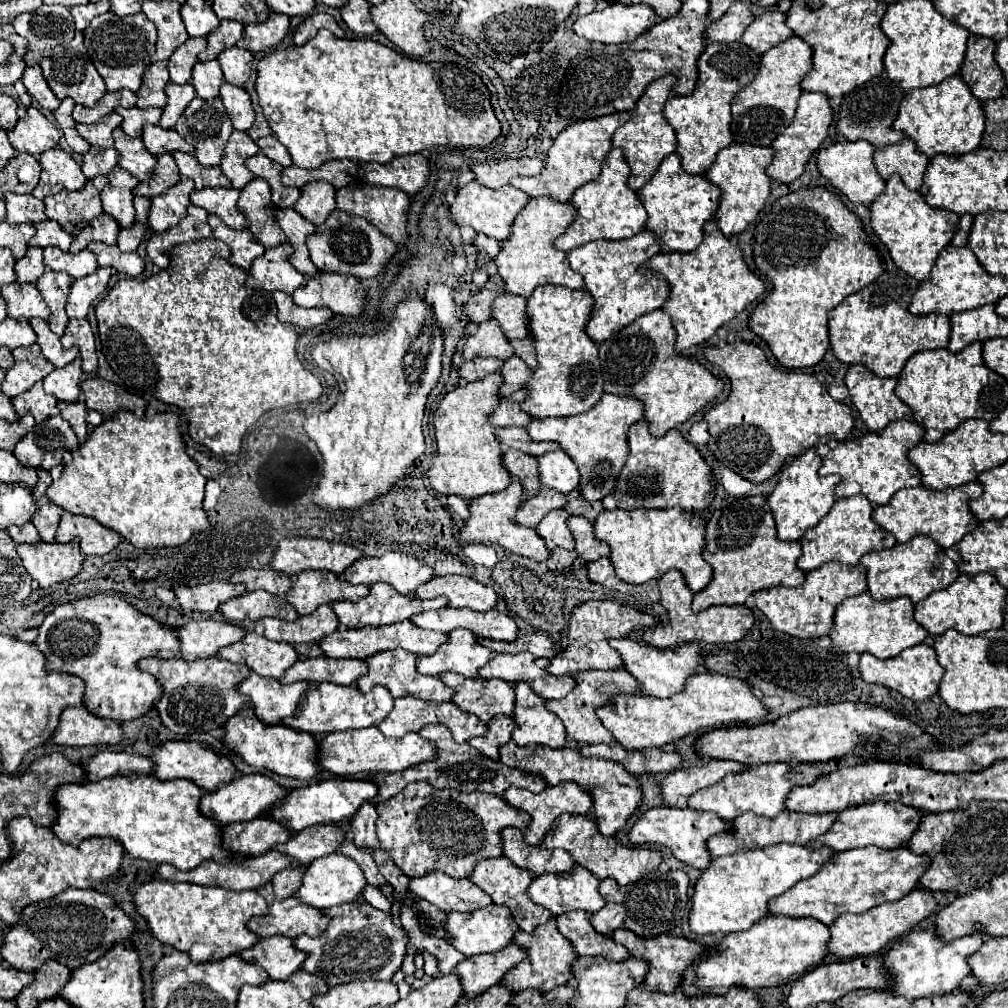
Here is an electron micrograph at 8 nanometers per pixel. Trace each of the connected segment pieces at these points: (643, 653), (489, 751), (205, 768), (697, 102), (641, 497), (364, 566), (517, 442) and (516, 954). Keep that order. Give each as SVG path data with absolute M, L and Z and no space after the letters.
M618 638L608 640L614 650L618 650L622 658L624 670L630 672L630 676L638 682L638 694L642 696L656 696L656 698L668 698L670 694L676 694L684 688L684 682L688 676L694 676L696 672L702 672L702 656L698 644L678 644L670 648L656 648L644 642L636 642L630 638Z
M496 716L486 726L488 726L486 734L468 740L468 744L472 744L486 758L496 760L498 758L498 748L502 744L510 742L510 736L514 732L514 720L512 720L512 716Z
M172 740L172 742L160 744L158 748L152 750L150 758L154 762L152 774L158 780L184 778L184 780L192 780L200 790L206 790L206 792L216 790L222 782L230 782L236 776L236 768L228 758L218 756L214 750L210 750L208 746L202 746L198 742L174 742Z
M740 42L728 44L708 44L698 58L698 82L692 94L688 96L670 96L664 106L664 118L676 132L676 154L680 156L680 164L688 174L704 174L708 166L716 160L716 154L730 146L730 104L738 90L748 86L756 72L758 60L748 46Z
M636 422L628 430L628 448L630 448L628 460L616 480L616 488L612 494L618 508L636 510L636 508L674 508L678 506L686 512L702 512L712 504L714 482L712 482L710 466L702 460L696 446L686 442L678 430L668 430L662 438L654 438L648 432L646 422Z
M386 552L380 558L358 558L352 566L340 574L342 580L350 584L374 584L386 582L396 588L400 594L412 594L422 582L434 578L432 568L418 562L414 556L400 554L400 552Z
M496 428L494 430L498 442L502 444L502 448L516 448L524 454L530 456L540 456L544 452L552 452L552 450L560 450L560 446L556 442L532 442L526 428Z
M508 944L504 950L496 954L480 954L476 958L466 958L456 966L456 974L464 988L464 998L472 1000L474 996L482 994L490 986L498 984L500 978L524 958L522 948L516 944Z

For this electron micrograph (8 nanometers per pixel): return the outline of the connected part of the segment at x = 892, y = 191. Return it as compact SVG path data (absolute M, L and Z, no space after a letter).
M896 174L888 178L884 192L870 204L870 226L888 248L894 264L922 282L928 278L940 250L950 244L958 230L958 216L946 210L932 210L932 206L928 206L918 192L908 190Z

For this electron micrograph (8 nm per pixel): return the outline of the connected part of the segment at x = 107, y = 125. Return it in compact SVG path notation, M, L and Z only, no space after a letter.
M112 112L108 116L104 116L100 122L96 124L76 124L78 134L90 144L90 146L98 146L98 148L112 148L114 140L112 140L112 130L118 128L122 122L120 114Z

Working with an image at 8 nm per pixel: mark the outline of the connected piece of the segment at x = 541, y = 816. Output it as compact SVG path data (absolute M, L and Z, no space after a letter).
M558 784L558 786L548 786L546 790L542 790L540 794L532 794L528 790L520 790L520 788L508 788L502 798L514 806L516 810L522 810L526 814L530 814L530 824L528 828L524 830L524 842L528 842L530 846L540 846L542 844L542 838L544 834L548 832L548 828L552 826L552 822L568 812L568 814L588 814L592 810L592 798L588 792L584 792L578 784Z

